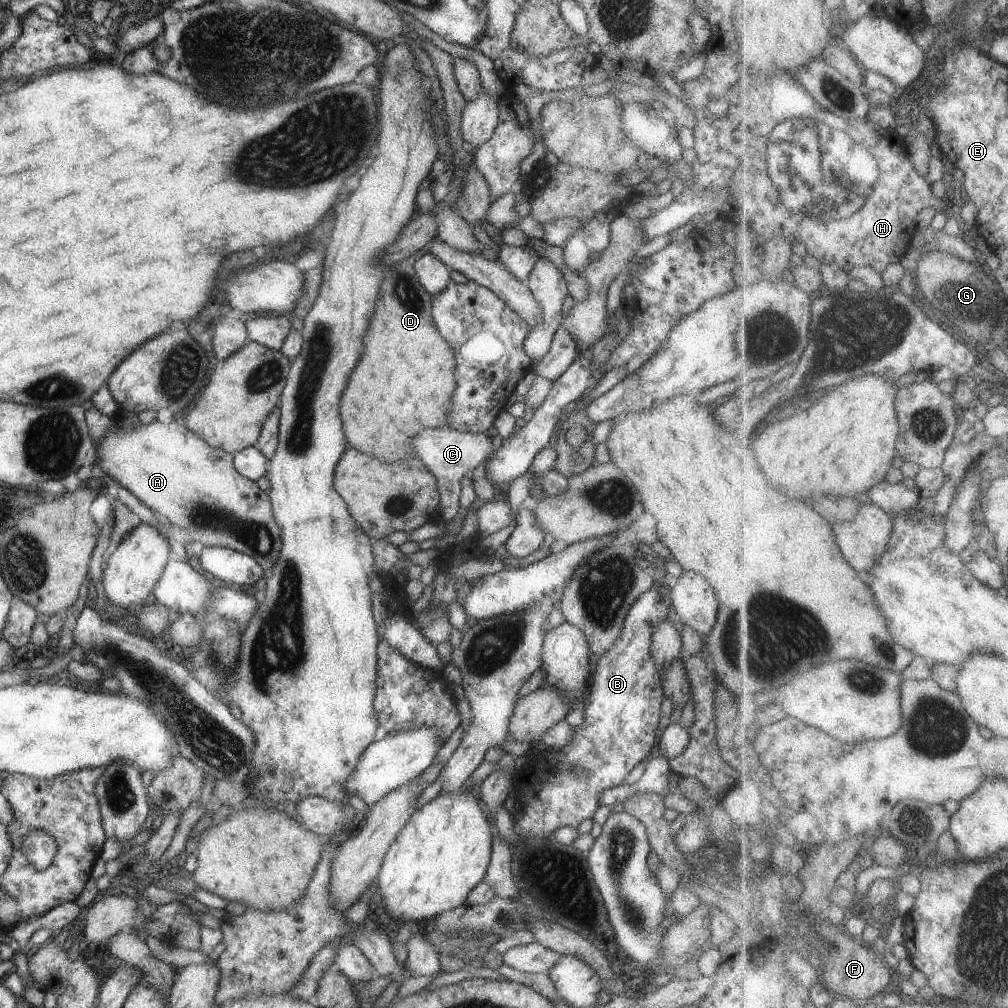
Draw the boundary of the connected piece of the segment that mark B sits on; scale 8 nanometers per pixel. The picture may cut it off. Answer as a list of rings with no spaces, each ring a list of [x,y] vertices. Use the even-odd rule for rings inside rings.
[[[653,586],[644,592],[632,604],[624,618],[622,632],[618,642],[598,659],[592,669],[592,676],[588,692],[584,697],[584,721],[578,728],[572,727],[572,735],[564,746],[554,748],[558,754],[558,762],[562,768],[552,764],[550,760],[538,760],[530,756],[530,760],[522,770],[512,775],[512,791],[520,798],[520,812],[512,818],[516,834],[523,838],[548,838],[558,828],[572,827],[576,829],[583,821],[593,818],[601,806],[603,794],[626,782],[630,772],[641,762],[655,752],[658,736],[659,721],[662,716],[663,688],[658,668],[652,660],[651,639],[654,625],[660,624],[670,610],[669,596],[660,594],[660,590]],[[574,768],[582,770],[582,776],[574,776]]]

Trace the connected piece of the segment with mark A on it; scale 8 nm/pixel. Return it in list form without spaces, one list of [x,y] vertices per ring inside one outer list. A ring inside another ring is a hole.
[[[176,417],[169,424],[156,419],[148,425],[139,424],[128,431],[116,423],[114,430],[110,428],[106,432],[106,438],[100,442],[100,446],[93,448],[92,463],[94,476],[112,478],[118,482],[161,520],[185,528],[192,542],[198,541],[206,548],[230,548],[252,556],[269,574],[280,556],[280,528],[272,514],[269,494],[260,490],[257,482],[240,476],[233,466],[232,458],[232,454],[206,444],[187,428],[180,417]]]

